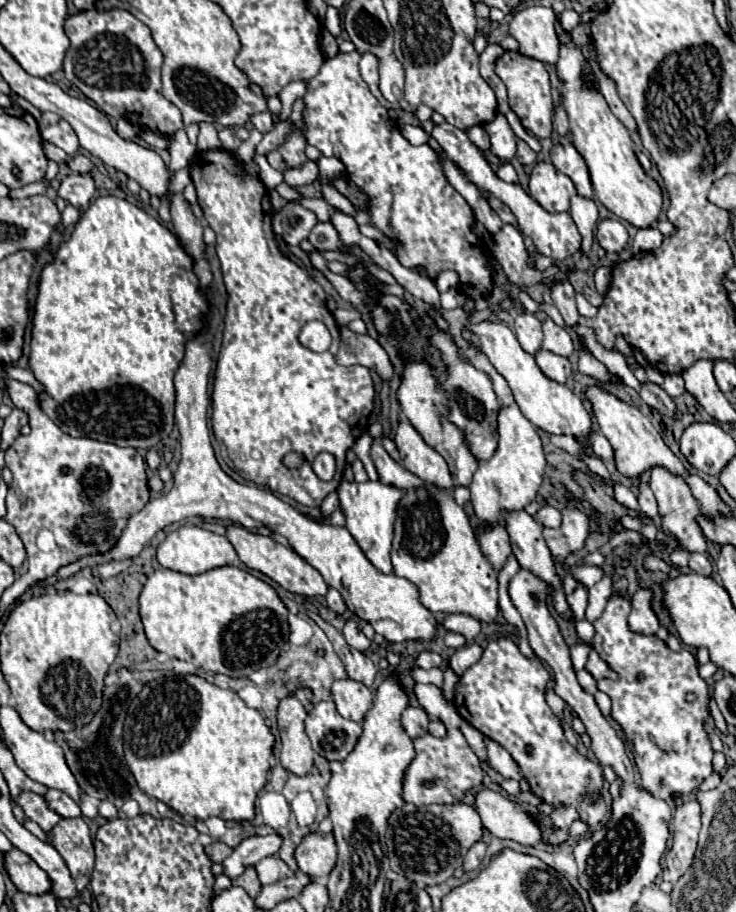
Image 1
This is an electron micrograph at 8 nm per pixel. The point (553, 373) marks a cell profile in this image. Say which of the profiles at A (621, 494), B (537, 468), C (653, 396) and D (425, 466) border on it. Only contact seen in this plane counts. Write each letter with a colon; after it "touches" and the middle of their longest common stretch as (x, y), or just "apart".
A: apart
B: apart
C: apart
D: apart

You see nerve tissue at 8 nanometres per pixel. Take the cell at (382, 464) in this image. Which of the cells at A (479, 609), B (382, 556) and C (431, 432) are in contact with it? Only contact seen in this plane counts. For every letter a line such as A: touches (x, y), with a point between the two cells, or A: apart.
A: touches (416, 489)
B: touches (391, 485)
C: apart

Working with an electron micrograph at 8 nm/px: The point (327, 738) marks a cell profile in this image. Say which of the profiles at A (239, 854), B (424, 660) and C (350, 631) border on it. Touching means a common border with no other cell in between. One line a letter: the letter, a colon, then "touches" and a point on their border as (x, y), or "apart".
A: apart
B: apart
C: apart

